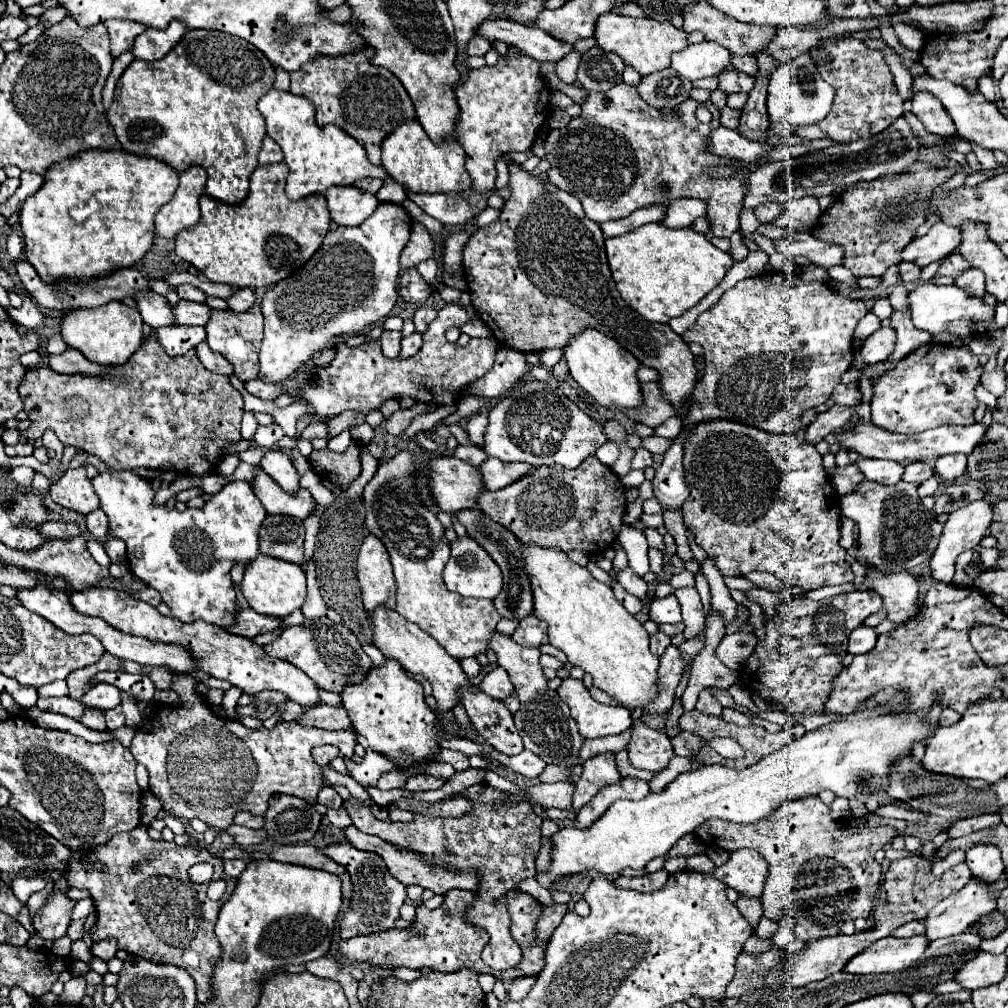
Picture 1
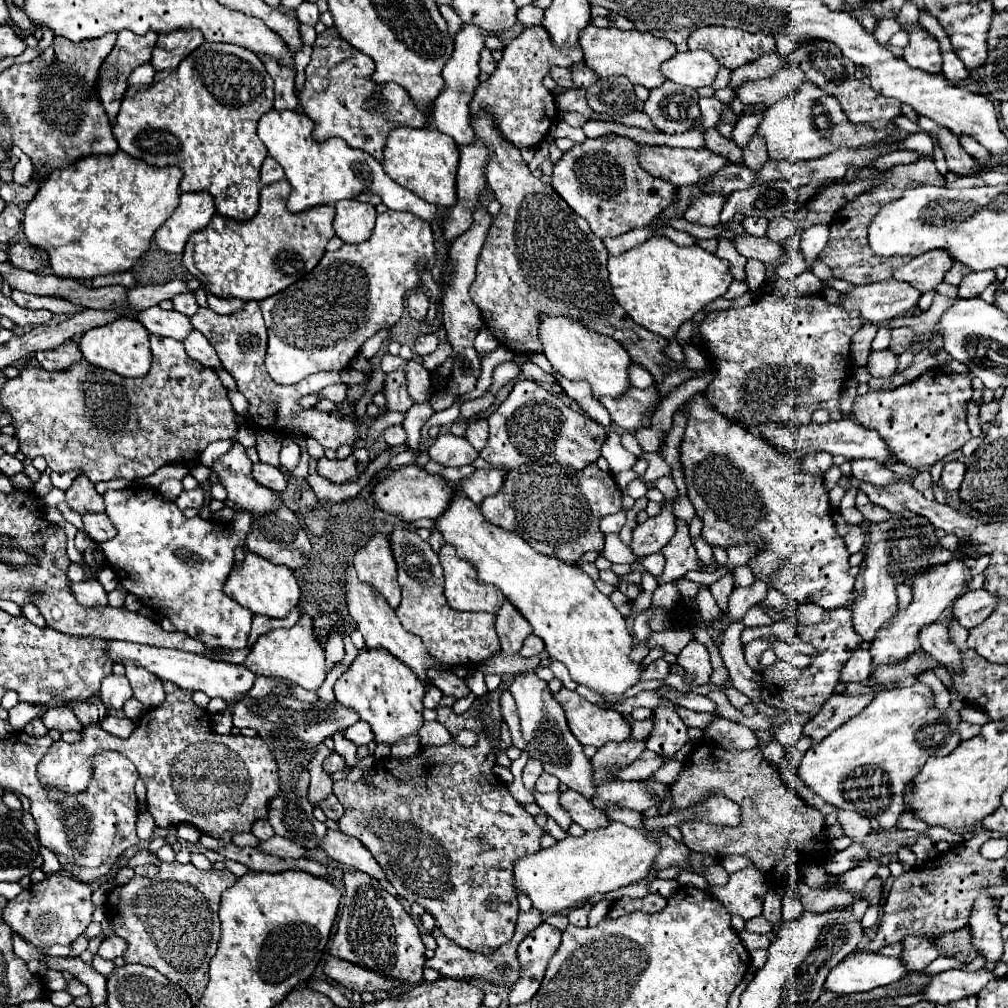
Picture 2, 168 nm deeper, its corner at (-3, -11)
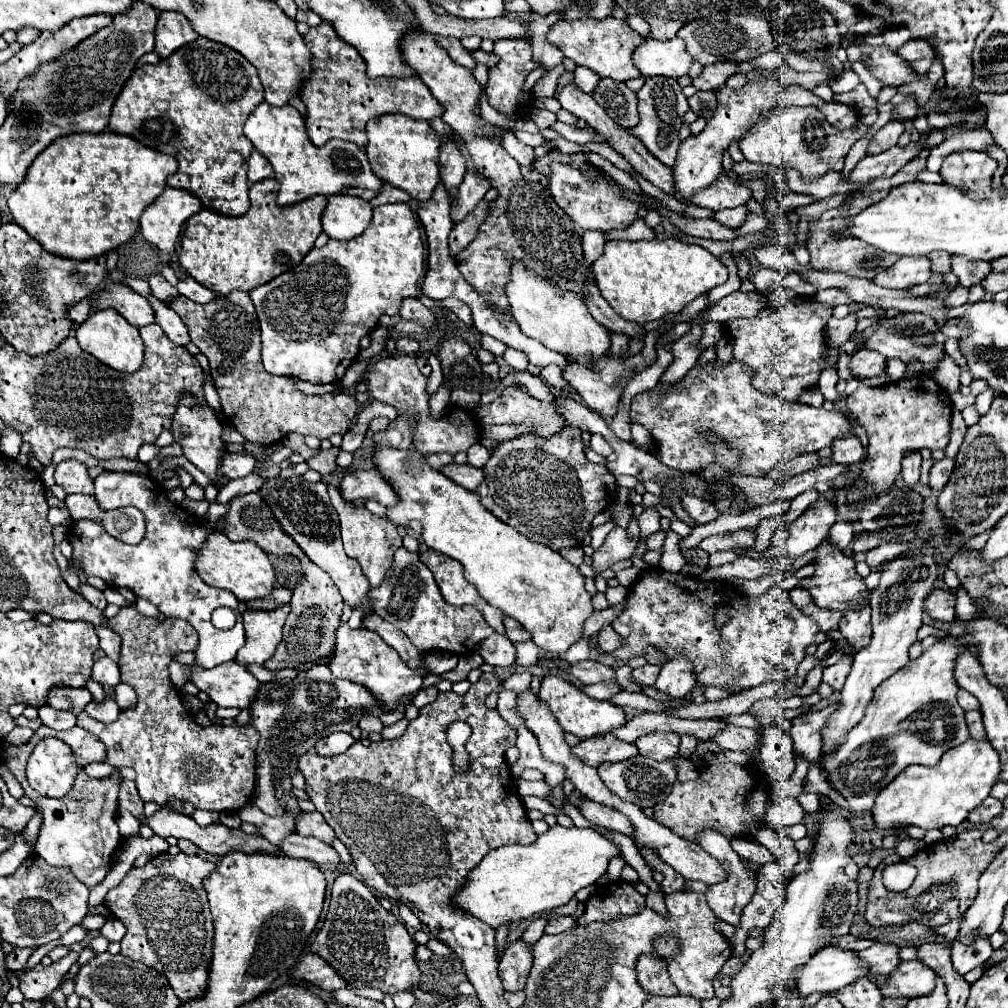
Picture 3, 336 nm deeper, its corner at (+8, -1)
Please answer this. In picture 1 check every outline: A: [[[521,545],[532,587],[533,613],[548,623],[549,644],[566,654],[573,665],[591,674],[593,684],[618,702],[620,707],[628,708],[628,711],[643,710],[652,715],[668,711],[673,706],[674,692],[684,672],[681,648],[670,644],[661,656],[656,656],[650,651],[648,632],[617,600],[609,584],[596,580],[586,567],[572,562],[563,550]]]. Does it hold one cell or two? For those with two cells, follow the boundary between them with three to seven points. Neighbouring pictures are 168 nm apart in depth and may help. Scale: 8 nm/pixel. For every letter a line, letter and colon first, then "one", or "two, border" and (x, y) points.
A: two, border (659, 656), (657, 668), (658, 695), (644, 711)

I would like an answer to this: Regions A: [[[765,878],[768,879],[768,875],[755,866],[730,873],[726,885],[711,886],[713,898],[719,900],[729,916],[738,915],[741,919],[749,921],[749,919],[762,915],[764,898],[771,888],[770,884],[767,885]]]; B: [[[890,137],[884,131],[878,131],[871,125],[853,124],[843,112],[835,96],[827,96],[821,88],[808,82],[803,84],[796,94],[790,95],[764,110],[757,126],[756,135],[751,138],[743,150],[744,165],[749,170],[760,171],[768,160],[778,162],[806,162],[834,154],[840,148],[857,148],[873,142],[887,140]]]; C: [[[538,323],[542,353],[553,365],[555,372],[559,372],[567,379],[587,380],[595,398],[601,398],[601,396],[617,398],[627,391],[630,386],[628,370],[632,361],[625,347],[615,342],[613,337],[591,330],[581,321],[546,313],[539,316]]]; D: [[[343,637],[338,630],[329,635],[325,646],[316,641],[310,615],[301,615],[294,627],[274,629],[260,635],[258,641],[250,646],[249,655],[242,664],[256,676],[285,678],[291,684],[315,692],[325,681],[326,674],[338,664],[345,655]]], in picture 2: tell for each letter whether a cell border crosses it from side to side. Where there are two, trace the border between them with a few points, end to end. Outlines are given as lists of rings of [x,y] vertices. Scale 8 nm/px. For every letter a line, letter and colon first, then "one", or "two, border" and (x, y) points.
A: one
B: two, border (756, 134), (763, 141), (768, 159)
C: one
D: two, border (324, 646), (324, 660), (326, 673)

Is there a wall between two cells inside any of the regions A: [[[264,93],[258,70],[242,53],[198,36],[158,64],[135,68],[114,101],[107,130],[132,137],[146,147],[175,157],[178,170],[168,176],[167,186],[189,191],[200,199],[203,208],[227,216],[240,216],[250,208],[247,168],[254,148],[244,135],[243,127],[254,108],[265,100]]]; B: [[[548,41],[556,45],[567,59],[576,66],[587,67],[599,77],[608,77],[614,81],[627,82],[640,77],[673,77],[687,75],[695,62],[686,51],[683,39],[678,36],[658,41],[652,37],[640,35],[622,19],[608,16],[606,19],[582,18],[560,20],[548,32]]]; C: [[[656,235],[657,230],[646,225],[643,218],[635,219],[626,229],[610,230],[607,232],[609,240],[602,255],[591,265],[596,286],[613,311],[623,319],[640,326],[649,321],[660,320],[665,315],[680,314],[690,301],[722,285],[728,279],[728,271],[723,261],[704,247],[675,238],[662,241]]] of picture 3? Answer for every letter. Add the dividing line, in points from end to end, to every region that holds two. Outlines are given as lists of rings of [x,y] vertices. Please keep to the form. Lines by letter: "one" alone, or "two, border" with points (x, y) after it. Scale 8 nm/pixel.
A: one
B: two, border (646, 37), (632, 53), (632, 62), (642, 76)
C: two, border (655, 238), (640, 240), (615, 238), (609, 240)

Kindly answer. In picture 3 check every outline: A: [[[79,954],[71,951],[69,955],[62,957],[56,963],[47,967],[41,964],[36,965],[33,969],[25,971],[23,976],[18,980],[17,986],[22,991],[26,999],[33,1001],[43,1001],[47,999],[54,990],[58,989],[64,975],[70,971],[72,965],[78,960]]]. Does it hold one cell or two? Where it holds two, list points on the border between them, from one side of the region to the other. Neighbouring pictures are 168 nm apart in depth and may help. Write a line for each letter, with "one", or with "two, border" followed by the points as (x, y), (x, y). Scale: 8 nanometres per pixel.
A: one

